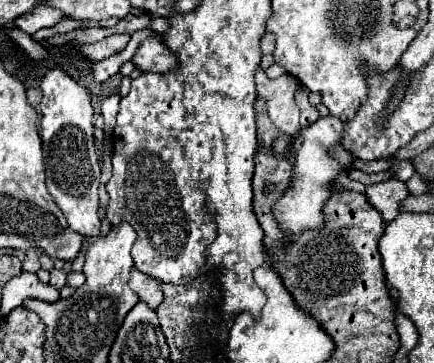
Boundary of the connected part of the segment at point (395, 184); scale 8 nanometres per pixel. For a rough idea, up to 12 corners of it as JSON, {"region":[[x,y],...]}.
{"region":[[399,179],[369,185],[369,203],[393,221],[401,211],[399,203],[409,195]]}

